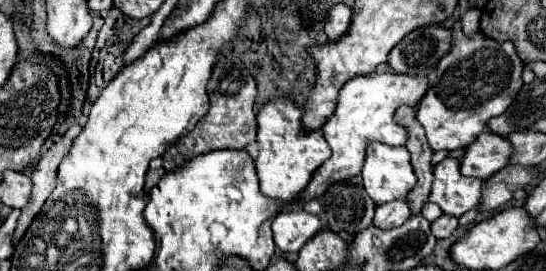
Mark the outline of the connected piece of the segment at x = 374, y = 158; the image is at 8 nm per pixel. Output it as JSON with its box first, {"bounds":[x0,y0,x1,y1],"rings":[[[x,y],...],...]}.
{"bounds":[361,142,417,204],"rings":[[[373,142],[367,148],[361,176],[365,192],[375,200],[375,204],[407,198],[417,184],[407,148],[387,146],[381,142]]]}

